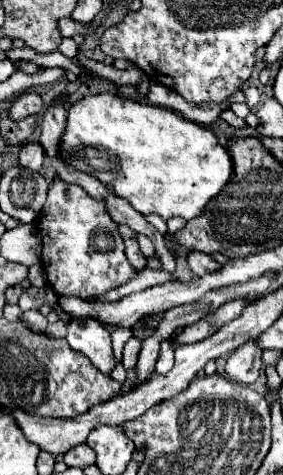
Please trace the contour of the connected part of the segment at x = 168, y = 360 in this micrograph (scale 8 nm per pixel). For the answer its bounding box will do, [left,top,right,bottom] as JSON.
[156,339,174,373]

